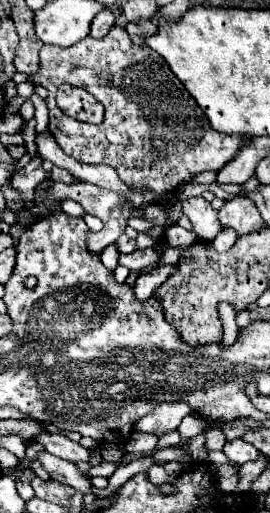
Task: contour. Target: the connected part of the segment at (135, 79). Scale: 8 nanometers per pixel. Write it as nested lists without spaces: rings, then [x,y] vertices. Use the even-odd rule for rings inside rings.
[[[115,25],[105,37],[93,39],[85,37],[77,41],[71,47],[59,47],[59,45],[43,45],[39,51],[41,63],[37,75],[29,75],[29,79],[35,85],[43,85],[49,91],[47,107],[49,107],[49,131],[59,143],[59,147],[71,155],[73,159],[81,163],[105,163],[113,167],[119,175],[119,179],[129,187],[137,191],[151,191],[155,195],[163,193],[175,193],[179,191],[193,175],[199,175],[203,171],[219,171],[227,161],[231,161],[237,151],[249,141],[245,137],[233,137],[223,135],[211,129],[207,117],[195,103],[195,99],[187,93],[183,83],[173,75],[165,59],[149,49],[147,45],[135,45],[129,39],[129,33]],[[69,83],[77,85],[81,89],[87,89],[97,101],[105,107],[105,119],[101,125],[89,125],[81,123],[77,119],[67,117],[55,103],[55,91],[59,85]]]

